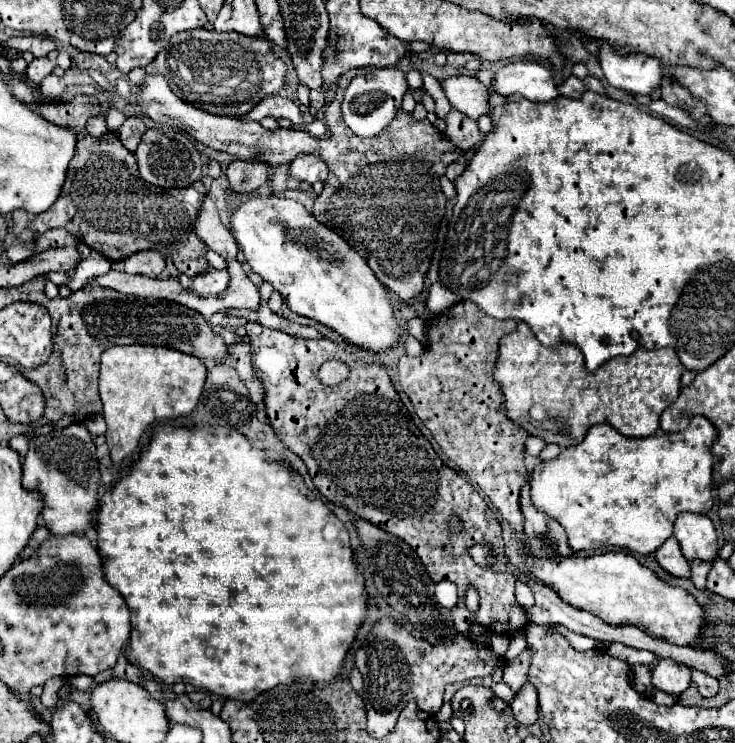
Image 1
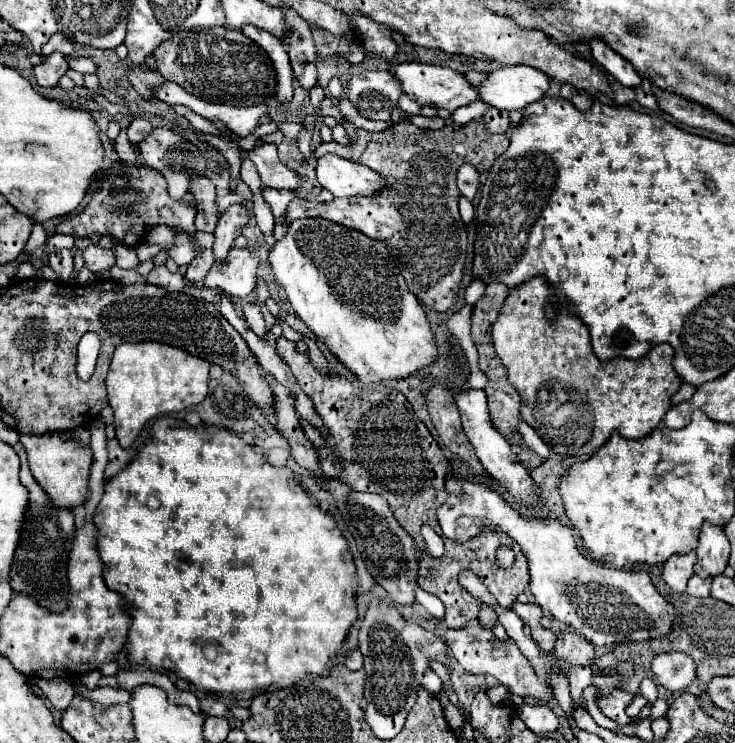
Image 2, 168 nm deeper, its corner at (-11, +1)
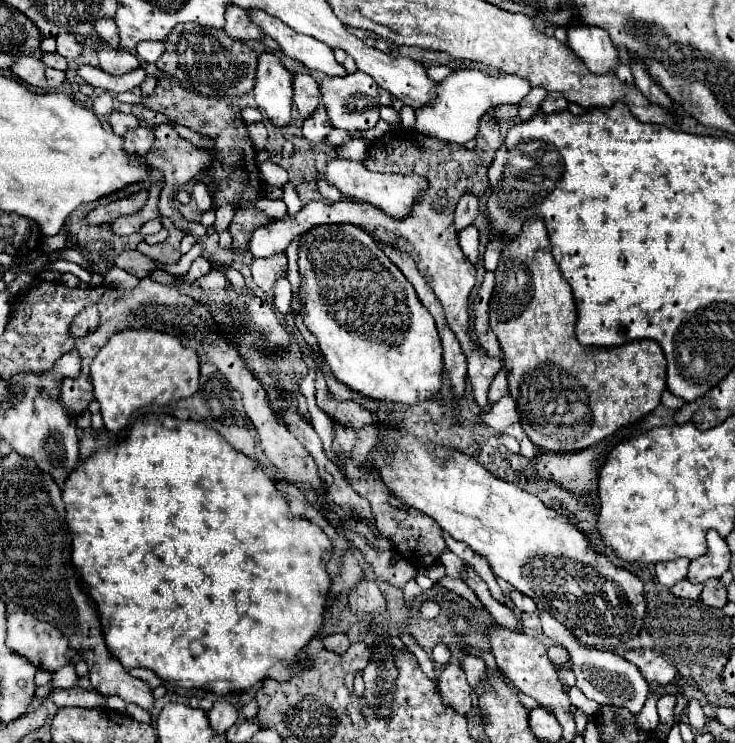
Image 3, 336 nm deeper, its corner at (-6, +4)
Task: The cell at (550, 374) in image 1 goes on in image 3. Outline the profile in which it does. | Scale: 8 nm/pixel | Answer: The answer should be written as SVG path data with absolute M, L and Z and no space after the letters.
M540 218L526 220L518 236L504 246L494 274L496 286L490 298L490 328L504 352L508 392L516 402L522 428L538 448L570 452L594 446L618 428L636 424L660 404L660 396L666 388L666 360L654 340L634 340L616 348L584 348L578 344L574 336L576 304L572 288L562 278L552 256L546 226Z

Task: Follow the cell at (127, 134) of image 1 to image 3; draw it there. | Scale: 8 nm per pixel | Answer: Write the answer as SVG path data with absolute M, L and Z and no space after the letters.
M112 112L112 114L108 116L108 122L110 122L112 130L114 130L118 136L124 136L128 130L138 128L138 124L140 124L132 114L122 114L122 112Z

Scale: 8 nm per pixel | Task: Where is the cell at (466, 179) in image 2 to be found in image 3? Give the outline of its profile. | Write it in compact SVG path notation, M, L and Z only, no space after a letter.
M474 194L462 196L462 200L456 206L456 218L454 218L454 228L456 232L464 230L466 226L474 224L474 218L478 214L478 198Z

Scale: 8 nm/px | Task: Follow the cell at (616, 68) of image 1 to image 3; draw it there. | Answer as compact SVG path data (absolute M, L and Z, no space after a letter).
M570 22L568 46L574 54L588 64L592 72L614 72L618 66L618 52L604 28L586 26L584 22Z

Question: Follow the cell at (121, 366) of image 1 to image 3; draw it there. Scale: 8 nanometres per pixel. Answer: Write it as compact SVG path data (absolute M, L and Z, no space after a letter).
M128 328L114 334L90 364L90 380L94 386L94 398L100 404L104 426L110 432L120 432L126 426L132 412L142 406L172 404L172 402L178 402L180 398L192 396L198 390L198 378L200 378L198 354L190 348L184 348L178 338L164 332L156 332L152 328Z

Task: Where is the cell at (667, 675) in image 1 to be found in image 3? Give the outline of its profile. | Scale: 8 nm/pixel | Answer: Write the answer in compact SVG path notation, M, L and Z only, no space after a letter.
M628 650L624 654L624 658L638 666L638 670L642 672L642 676L648 684L664 686L664 684L674 682L676 674L678 674L670 662L662 660L662 656L658 656L656 652L650 652L650 650Z

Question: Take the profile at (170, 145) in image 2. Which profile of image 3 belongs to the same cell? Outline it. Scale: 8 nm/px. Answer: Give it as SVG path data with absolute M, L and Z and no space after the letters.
M134 128L130 132L126 132L124 136L124 146L130 154L140 154L144 156L150 150L150 144L154 142L154 132L150 128Z

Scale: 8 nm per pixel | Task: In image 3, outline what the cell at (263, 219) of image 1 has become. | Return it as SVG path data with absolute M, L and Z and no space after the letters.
M354 224L318 226L302 236L300 242L300 276L302 276L302 318L308 330L318 338L320 352L334 378L344 386L372 400L400 404L420 404L434 400L442 388L442 346L434 318L420 304L410 282L382 256L372 236Z

